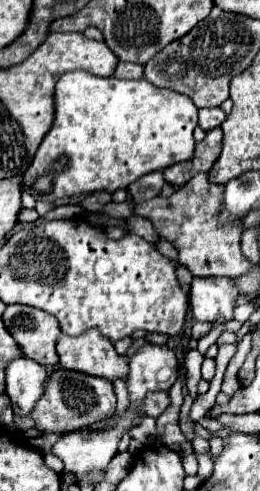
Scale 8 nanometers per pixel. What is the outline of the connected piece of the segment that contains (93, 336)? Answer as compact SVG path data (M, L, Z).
M91 327L77 337L61 333L57 339L59 365L65 369L77 369L109 381L123 379L129 373L127 357L121 357L113 343L101 335L99 329Z

